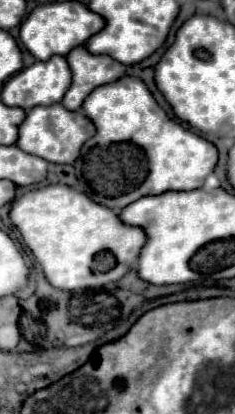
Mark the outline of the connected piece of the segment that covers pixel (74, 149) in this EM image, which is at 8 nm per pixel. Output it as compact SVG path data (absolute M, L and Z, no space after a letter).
M62 103L48 107L34 107L28 111L26 121L20 125L20 137L16 145L30 153L38 155L50 163L74 163L80 155L82 145L96 133L94 123L82 111L68 111Z

